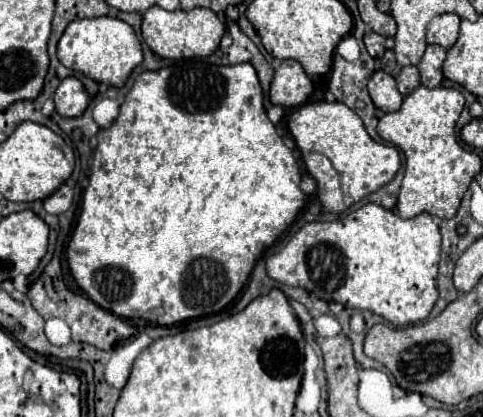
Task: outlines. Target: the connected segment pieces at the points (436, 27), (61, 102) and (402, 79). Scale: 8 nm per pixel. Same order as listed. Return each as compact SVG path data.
M453 12L439 14L429 22L427 28L427 42L439 44L443 48L451 48L459 36L461 18Z
M73 76L65 78L55 90L55 106L61 116L71 116L71 118L81 116L87 104L89 104L89 94L85 86Z
M405 66L397 76L397 86L403 96L409 96L419 84L421 84L421 80L419 80L417 66Z

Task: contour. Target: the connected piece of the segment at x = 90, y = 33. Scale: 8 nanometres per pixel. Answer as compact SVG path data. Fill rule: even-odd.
M111 16L73 20L65 28L57 44L57 58L61 60L63 66L77 70L101 84L117 86L117 88L121 88L127 82L133 68L143 62L141 44L135 36L135 30L127 22Z

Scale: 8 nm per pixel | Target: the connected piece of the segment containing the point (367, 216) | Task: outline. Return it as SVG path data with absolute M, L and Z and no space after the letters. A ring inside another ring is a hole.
M365 204L341 220L305 224L281 252L267 258L267 274L281 284L305 288L321 300L341 302L343 306L355 310L371 310L395 326L409 326L425 320L439 298L439 252L439 226L429 214L423 212L411 220L405 220L379 204Z

